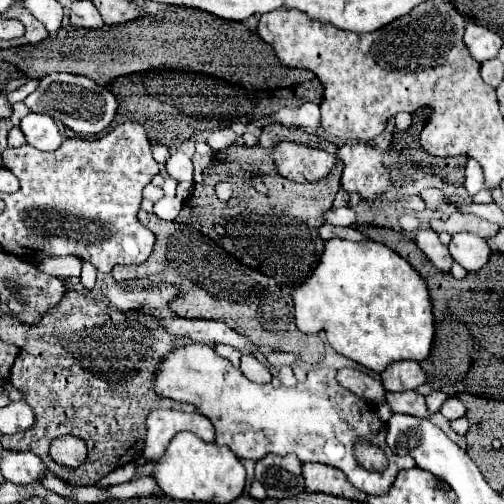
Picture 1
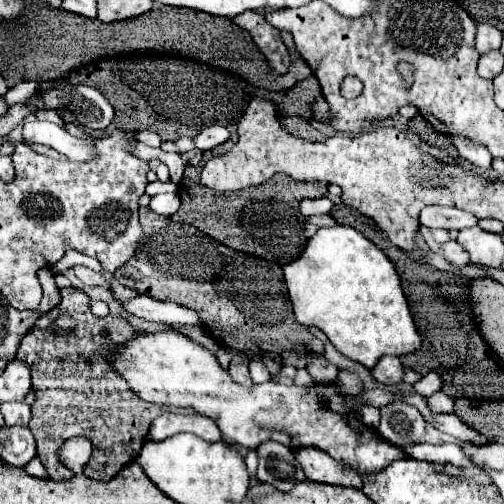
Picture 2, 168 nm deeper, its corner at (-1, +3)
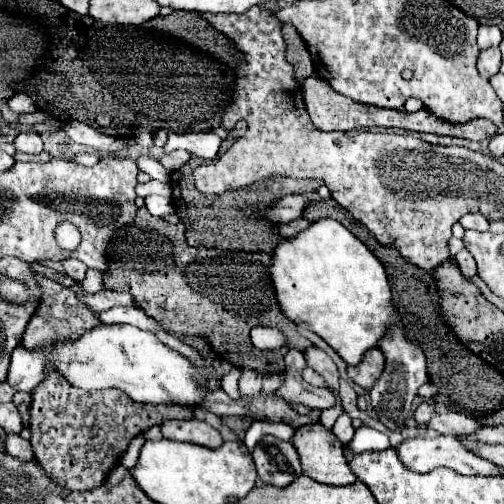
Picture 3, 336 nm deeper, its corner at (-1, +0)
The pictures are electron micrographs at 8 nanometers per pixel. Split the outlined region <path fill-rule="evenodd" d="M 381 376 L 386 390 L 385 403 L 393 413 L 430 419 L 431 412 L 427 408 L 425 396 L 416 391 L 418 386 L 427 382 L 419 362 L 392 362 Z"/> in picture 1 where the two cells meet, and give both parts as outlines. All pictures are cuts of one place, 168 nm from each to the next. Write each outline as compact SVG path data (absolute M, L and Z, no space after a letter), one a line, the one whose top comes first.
M408 360L392 362L382 371L381 376L385 390L394 393L416 390L427 382L419 362Z
M416 390L406 392L387 392L385 403L390 406L393 413L400 413L418 418L430 419L431 412L426 405L425 396Z

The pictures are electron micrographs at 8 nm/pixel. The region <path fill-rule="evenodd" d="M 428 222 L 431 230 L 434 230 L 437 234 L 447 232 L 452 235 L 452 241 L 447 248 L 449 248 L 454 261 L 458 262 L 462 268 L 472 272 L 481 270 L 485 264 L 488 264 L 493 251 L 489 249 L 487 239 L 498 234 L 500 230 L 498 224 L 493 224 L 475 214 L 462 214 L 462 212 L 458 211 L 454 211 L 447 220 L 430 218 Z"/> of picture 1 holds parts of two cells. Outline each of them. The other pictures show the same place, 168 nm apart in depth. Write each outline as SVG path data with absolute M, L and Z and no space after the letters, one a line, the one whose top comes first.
M454 211L447 220L430 218L428 222L431 230L434 230L437 234L447 232L453 235L461 232L471 232L488 239L496 236L500 230L498 224L493 224L475 214L462 214L458 211Z
M471 232L453 234L449 248L450 255L462 268L469 272L478 271L488 264L493 251L489 249L487 239Z

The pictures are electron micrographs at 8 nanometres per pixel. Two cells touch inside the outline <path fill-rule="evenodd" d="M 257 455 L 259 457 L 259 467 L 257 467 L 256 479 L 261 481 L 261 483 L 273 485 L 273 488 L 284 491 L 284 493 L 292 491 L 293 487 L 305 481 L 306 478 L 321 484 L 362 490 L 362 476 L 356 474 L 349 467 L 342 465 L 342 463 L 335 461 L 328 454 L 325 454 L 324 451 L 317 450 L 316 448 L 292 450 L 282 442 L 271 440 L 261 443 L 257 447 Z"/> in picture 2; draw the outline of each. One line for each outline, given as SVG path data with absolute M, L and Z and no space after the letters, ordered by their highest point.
M275 440L261 443L257 447L257 477L261 483L273 485L279 491L292 491L306 477L300 463L295 459L294 450Z
M316 448L294 450L305 477L321 484L362 490L363 478L349 467L332 459Z

